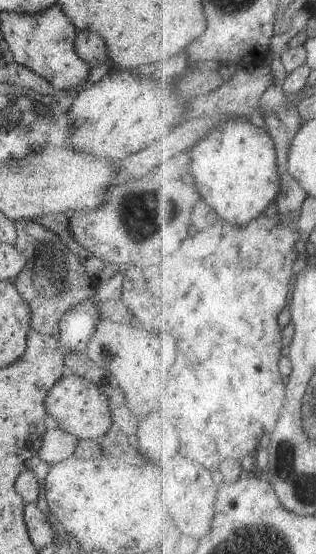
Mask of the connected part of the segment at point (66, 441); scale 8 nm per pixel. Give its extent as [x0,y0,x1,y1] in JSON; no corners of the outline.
[37,428,78,465]

